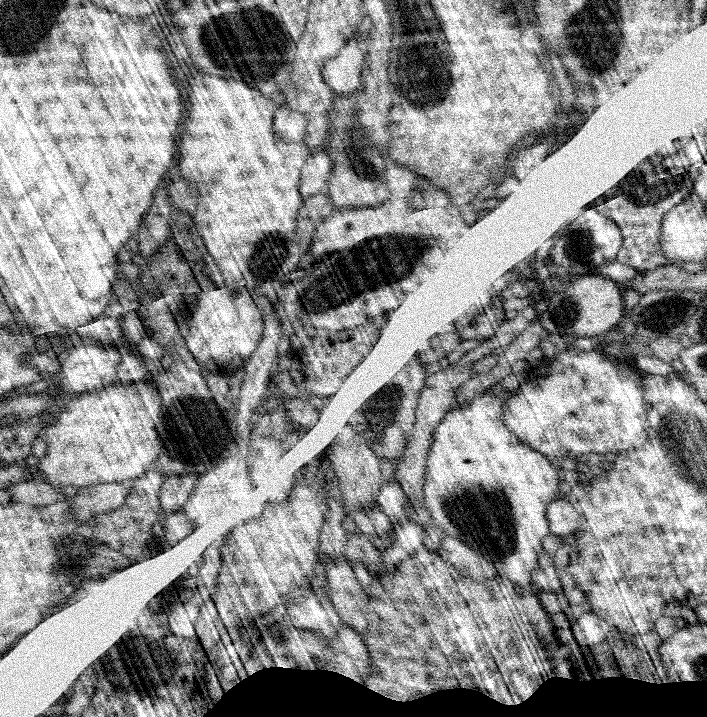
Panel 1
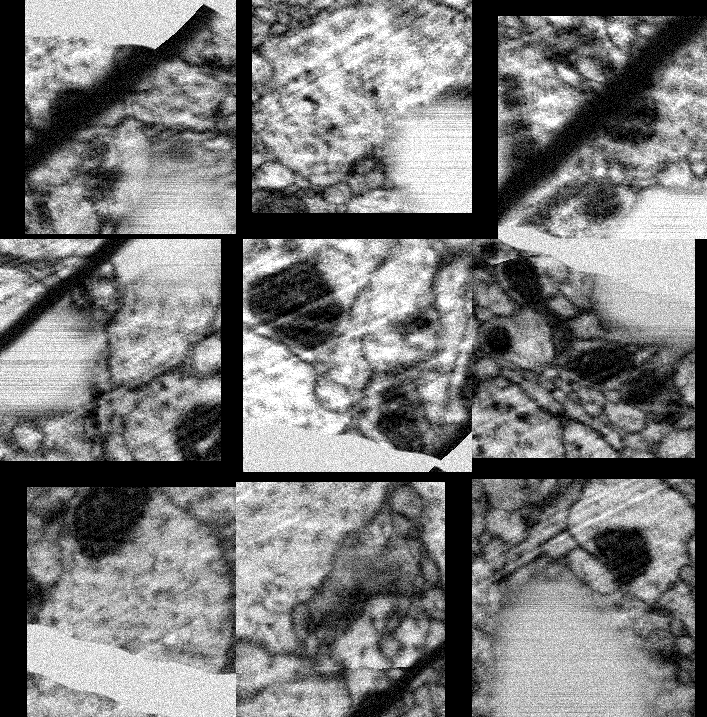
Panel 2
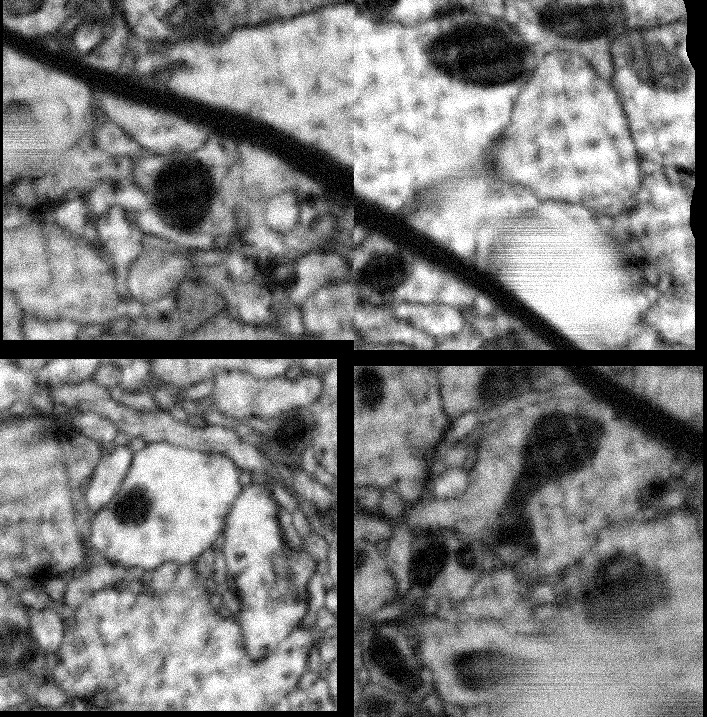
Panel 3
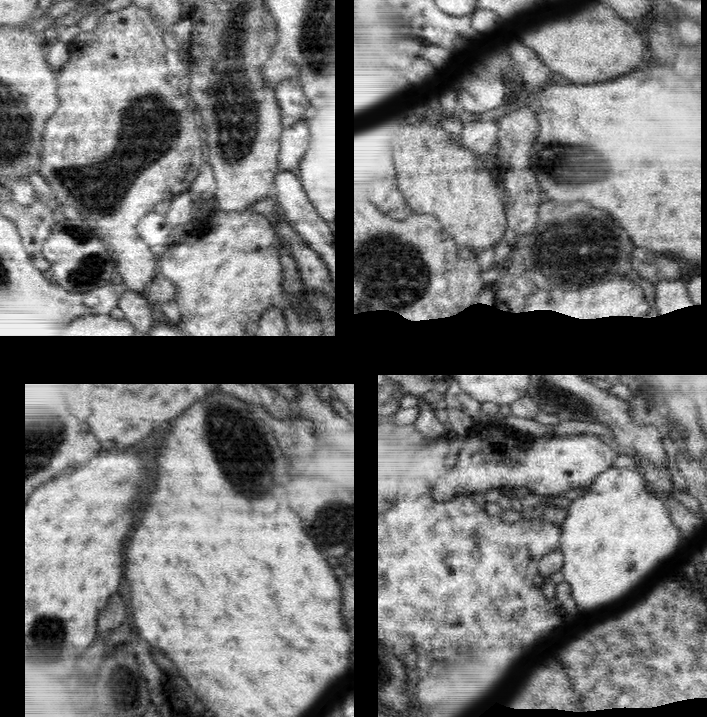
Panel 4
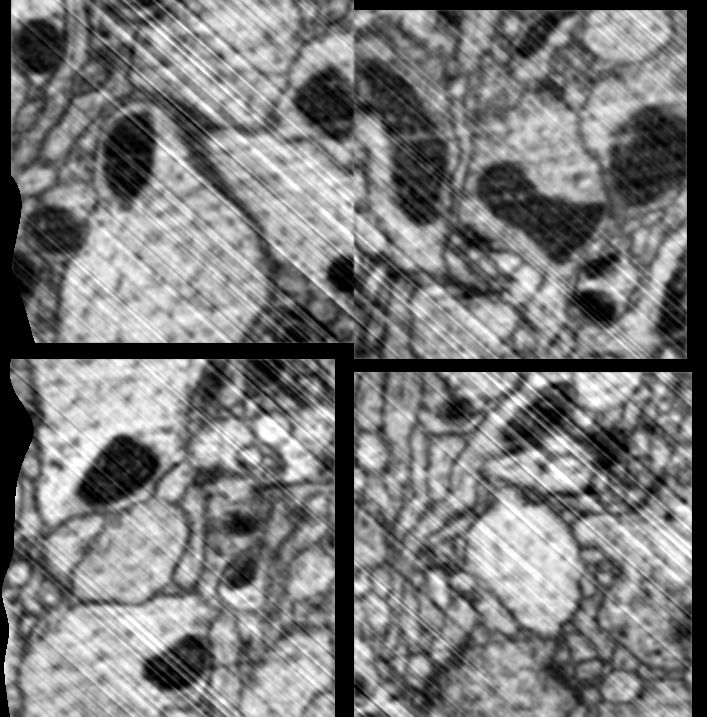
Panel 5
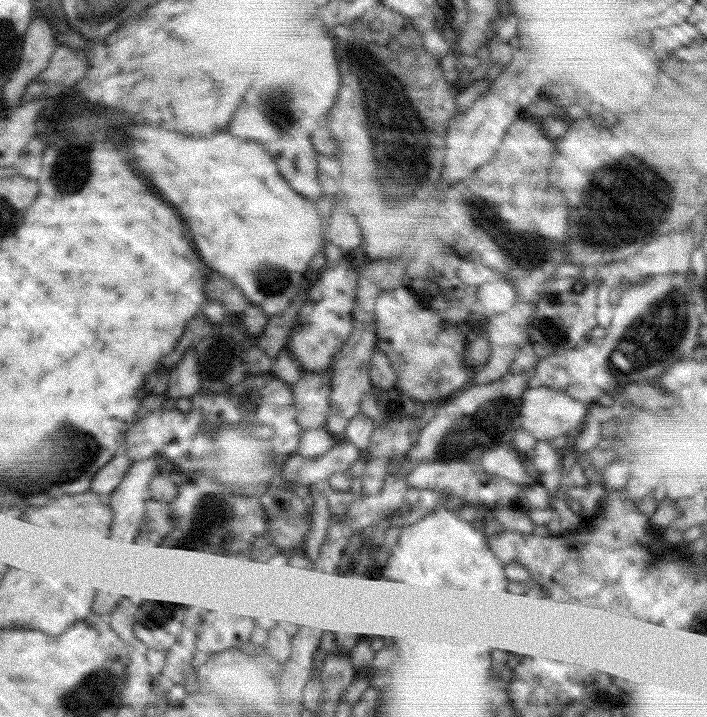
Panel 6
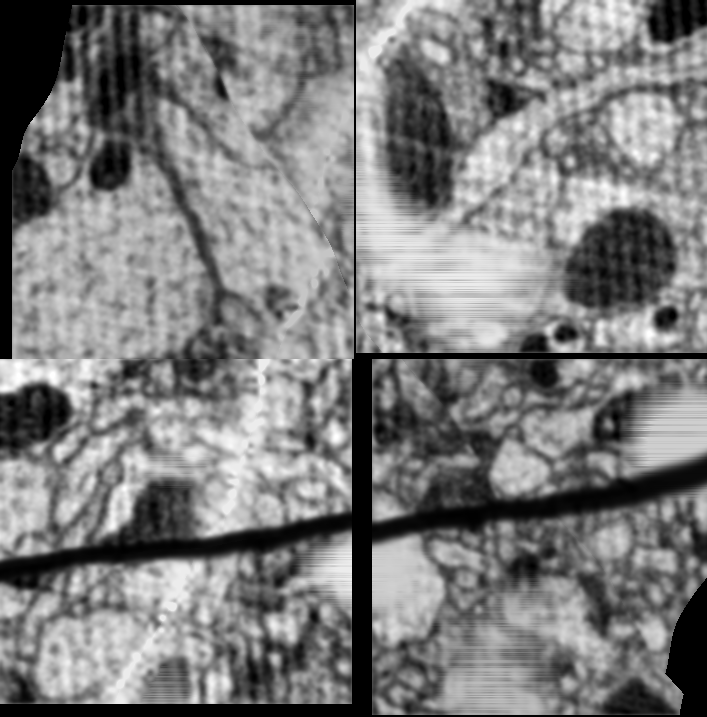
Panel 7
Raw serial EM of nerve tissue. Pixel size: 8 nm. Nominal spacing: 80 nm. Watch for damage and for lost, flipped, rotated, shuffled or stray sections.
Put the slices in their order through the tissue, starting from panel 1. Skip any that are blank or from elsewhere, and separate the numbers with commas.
1, 2, 3, 4, 5, 6, 7

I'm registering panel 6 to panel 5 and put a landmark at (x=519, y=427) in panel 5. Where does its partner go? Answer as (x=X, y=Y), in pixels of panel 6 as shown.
(x=460, y=434)

